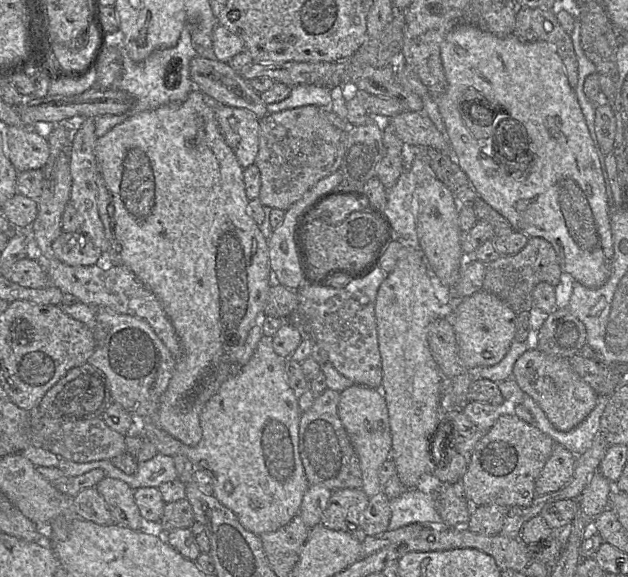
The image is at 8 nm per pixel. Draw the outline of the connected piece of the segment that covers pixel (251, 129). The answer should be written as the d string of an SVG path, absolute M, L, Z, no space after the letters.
M215 104L219 130L241 167L254 163L259 148L260 119L245 108Z

